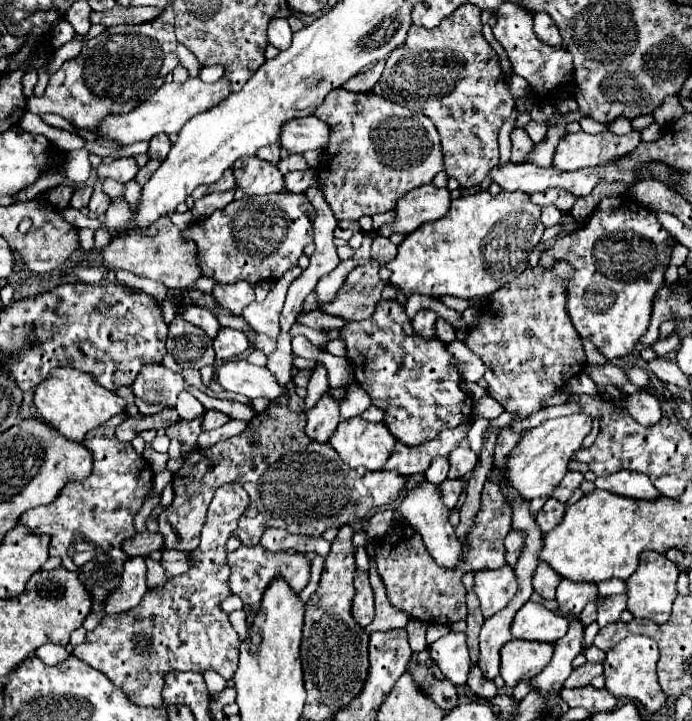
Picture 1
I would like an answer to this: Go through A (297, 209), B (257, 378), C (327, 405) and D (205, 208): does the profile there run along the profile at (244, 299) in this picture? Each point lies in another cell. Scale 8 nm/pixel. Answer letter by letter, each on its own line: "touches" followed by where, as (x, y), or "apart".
A: touches (236, 282)
B: apart
C: apart
D: apart

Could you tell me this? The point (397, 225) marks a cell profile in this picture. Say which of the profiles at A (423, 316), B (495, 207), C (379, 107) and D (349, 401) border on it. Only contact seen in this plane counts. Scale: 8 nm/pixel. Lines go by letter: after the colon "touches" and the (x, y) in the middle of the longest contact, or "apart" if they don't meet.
A: apart
B: touches (431, 220)
C: touches (409, 191)
D: apart

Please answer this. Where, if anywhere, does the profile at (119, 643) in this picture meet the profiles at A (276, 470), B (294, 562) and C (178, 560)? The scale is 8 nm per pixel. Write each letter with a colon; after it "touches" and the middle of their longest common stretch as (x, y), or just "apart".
A: touches (209, 504)
B: touches (229, 572)
C: touches (184, 571)

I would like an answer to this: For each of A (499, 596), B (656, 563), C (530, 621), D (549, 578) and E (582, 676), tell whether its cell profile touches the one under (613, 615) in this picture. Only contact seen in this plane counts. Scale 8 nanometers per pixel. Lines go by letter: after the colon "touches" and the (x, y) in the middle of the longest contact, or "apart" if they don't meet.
A: apart
B: touches (626, 602)
C: apart
D: apart
E: apart

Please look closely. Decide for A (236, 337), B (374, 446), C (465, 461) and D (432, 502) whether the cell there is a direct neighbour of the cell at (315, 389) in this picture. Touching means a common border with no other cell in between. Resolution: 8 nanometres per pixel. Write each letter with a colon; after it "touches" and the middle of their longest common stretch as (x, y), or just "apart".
A: apart
B: apart
C: apart
D: apart

